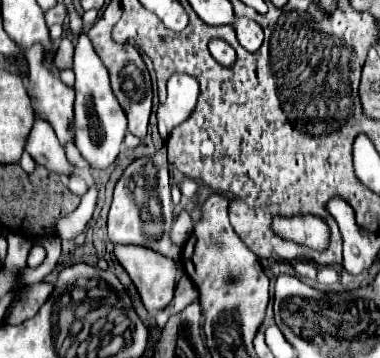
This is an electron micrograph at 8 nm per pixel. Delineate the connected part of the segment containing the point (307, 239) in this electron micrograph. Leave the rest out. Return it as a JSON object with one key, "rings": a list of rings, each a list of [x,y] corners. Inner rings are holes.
{"rings":[[[275,215],[271,223],[273,233],[285,241],[293,241],[299,245],[305,245],[315,251],[325,251],[329,247],[329,227],[321,217],[315,215],[297,215],[297,217],[285,217]]]}

